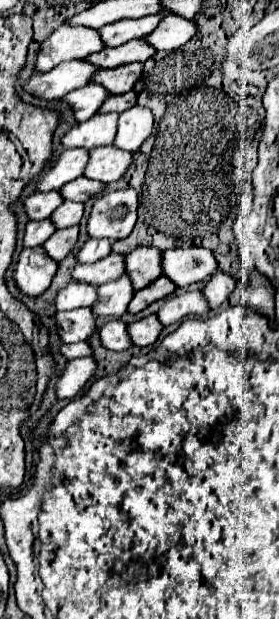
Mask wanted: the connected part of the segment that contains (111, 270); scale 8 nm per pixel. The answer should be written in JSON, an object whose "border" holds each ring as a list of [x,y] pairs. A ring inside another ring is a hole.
{"border":[[[109,254],[93,264],[75,264],[71,272],[73,282],[83,282],[91,286],[101,286],[105,282],[121,278],[125,272],[125,262],[121,254]]]}

